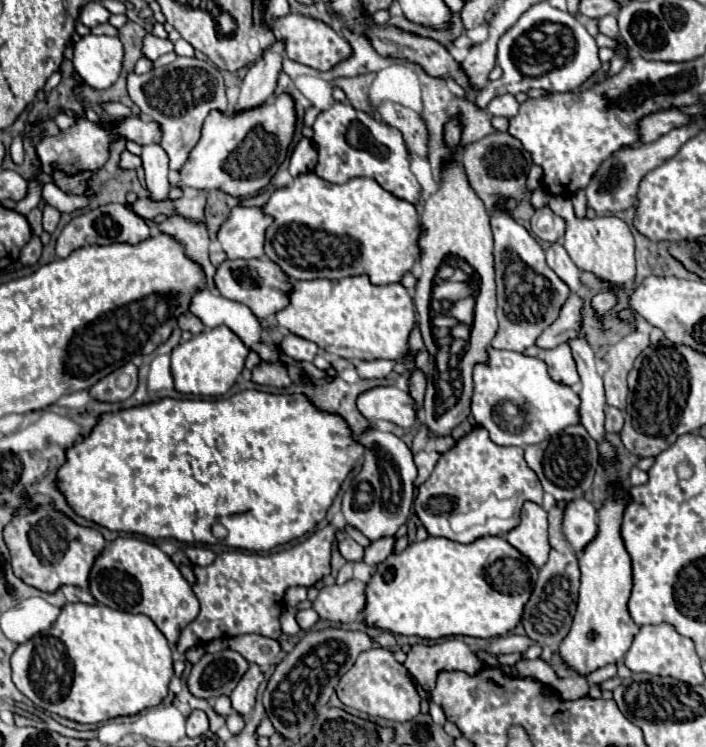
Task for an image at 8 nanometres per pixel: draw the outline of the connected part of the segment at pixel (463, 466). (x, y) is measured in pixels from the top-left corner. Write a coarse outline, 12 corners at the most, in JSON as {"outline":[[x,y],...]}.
{"outline":[[475,427],[417,489],[429,535],[513,519],[543,503],[521,447]]}

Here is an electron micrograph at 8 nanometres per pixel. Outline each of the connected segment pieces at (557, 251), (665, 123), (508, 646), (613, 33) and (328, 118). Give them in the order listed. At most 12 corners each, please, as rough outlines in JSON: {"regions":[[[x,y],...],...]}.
{"regions":[[[551,243],[547,265],[579,293],[579,269],[571,261],[565,247]],[[661,111],[637,125],[641,143],[689,123],[681,111]],[[505,635],[491,641],[487,651],[523,653],[535,641],[525,635]],[[615,15],[599,17],[597,27],[607,37],[619,35]],[[333,103],[317,115],[315,173],[371,177],[413,205],[421,187],[397,129]]]}

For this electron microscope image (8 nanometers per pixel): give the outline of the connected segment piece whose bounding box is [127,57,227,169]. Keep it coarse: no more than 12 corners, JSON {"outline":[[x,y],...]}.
{"outline":[[177,57],[127,75],[129,97],[163,131],[181,169],[211,109],[225,111],[219,69]]}

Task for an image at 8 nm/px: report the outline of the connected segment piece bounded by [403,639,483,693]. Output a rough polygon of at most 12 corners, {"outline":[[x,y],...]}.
{"outline":[[457,639],[411,645],[403,667],[427,693],[439,669],[473,675],[483,663]]}

